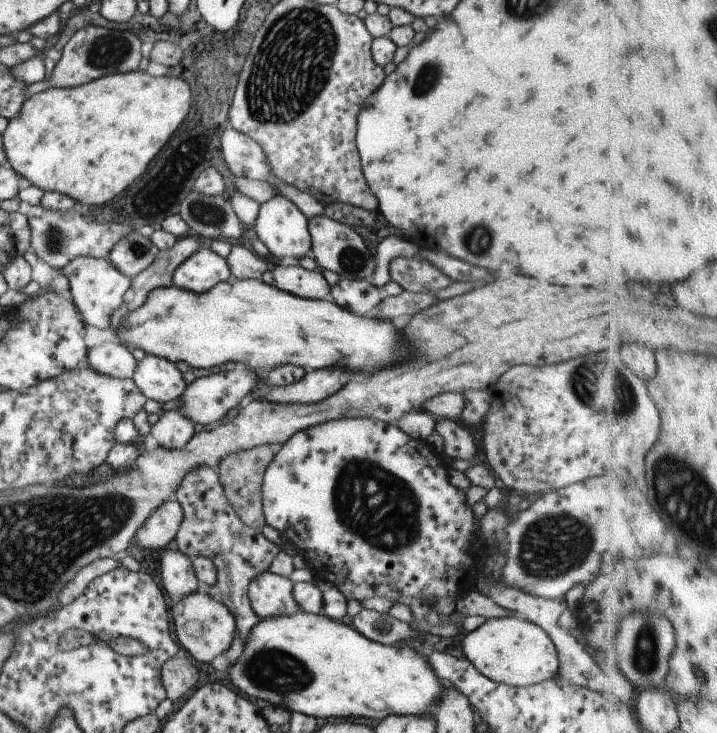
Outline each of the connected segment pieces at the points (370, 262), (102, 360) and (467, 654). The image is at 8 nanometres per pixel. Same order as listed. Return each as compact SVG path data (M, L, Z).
M324 213L309 219L309 231L311 234L311 249L315 261L324 268L337 272L342 279L360 279L370 281L375 268L375 256L368 251L364 240L353 229L342 222L333 220Z
M109 341L88 351L86 365L99 373L127 379L134 374L137 361L128 346Z
M520 616L491 618L465 635L464 658L490 680L511 687L525 687L557 676L559 658L555 644L542 627L528 619Z

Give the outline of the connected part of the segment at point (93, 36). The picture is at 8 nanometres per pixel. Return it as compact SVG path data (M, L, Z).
M94 25L81 28L63 46L61 58L52 70L52 75L48 81L42 80L39 83L26 85L24 97L31 97L48 87L75 87L111 74L136 71L143 57L140 51L141 44L140 38L129 31Z

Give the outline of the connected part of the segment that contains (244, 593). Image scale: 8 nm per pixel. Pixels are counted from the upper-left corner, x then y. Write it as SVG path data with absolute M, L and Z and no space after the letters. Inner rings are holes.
M212 467L192 469L180 483L173 498L181 504L183 510L183 519L173 546L180 549L189 557L204 557L215 562L217 568L217 598L220 599L235 616L237 631L242 635L245 645L245 640L250 630L252 630L260 620L259 616L254 612L249 599L250 583L253 578L269 571L271 562L281 551L281 548L269 539L266 539L262 531L254 530L242 522L236 510L233 509L232 503L227 499L217 470L214 470Z

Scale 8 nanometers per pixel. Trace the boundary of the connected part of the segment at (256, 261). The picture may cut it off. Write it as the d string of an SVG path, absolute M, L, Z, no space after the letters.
M249 243L232 245L227 258L230 267L231 278L268 279L273 266L270 257L261 257Z

